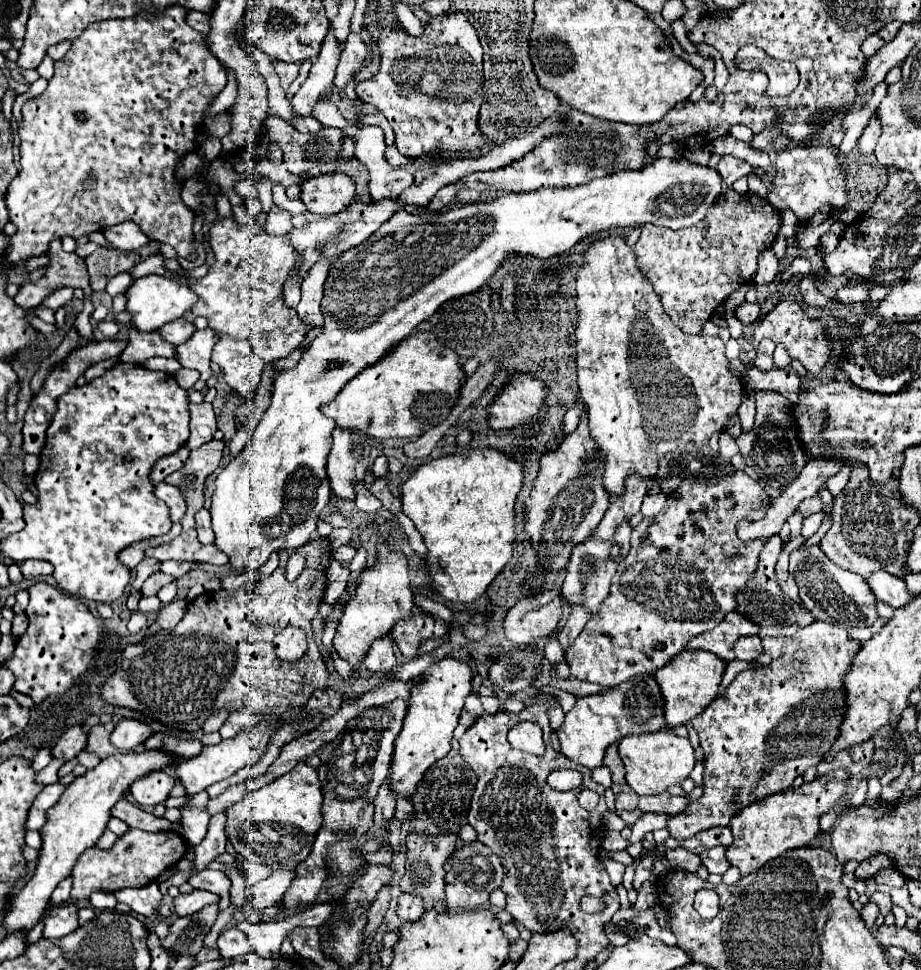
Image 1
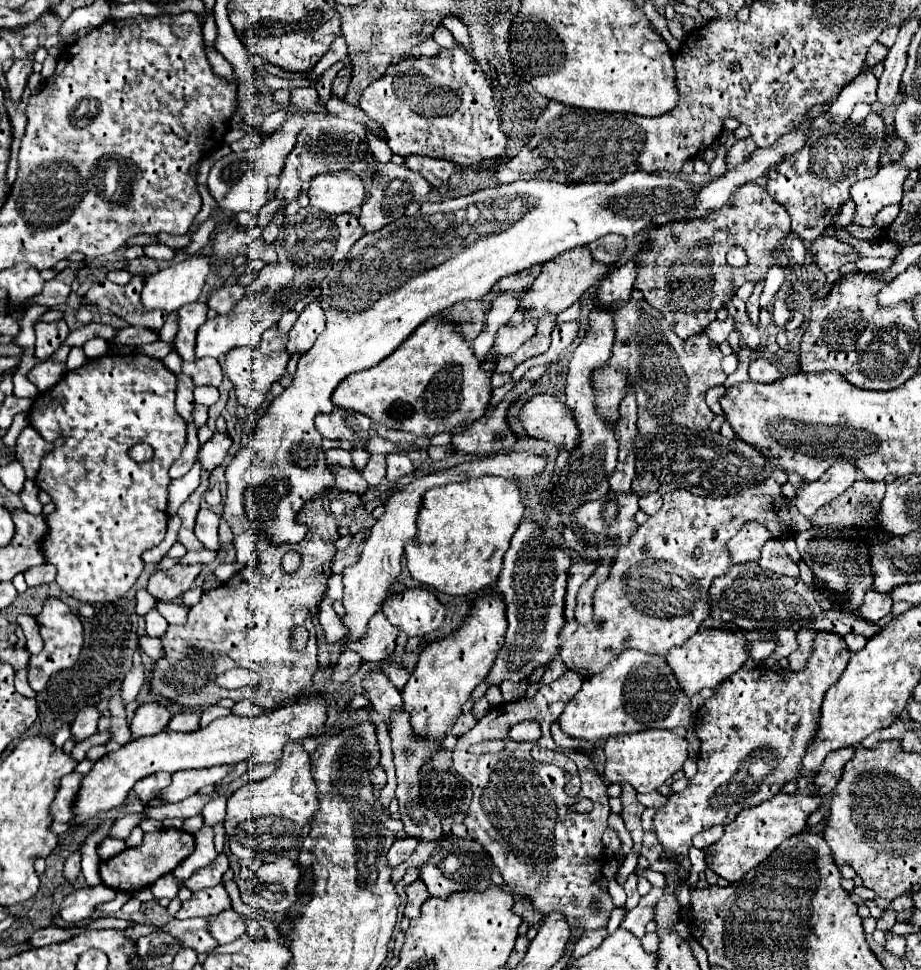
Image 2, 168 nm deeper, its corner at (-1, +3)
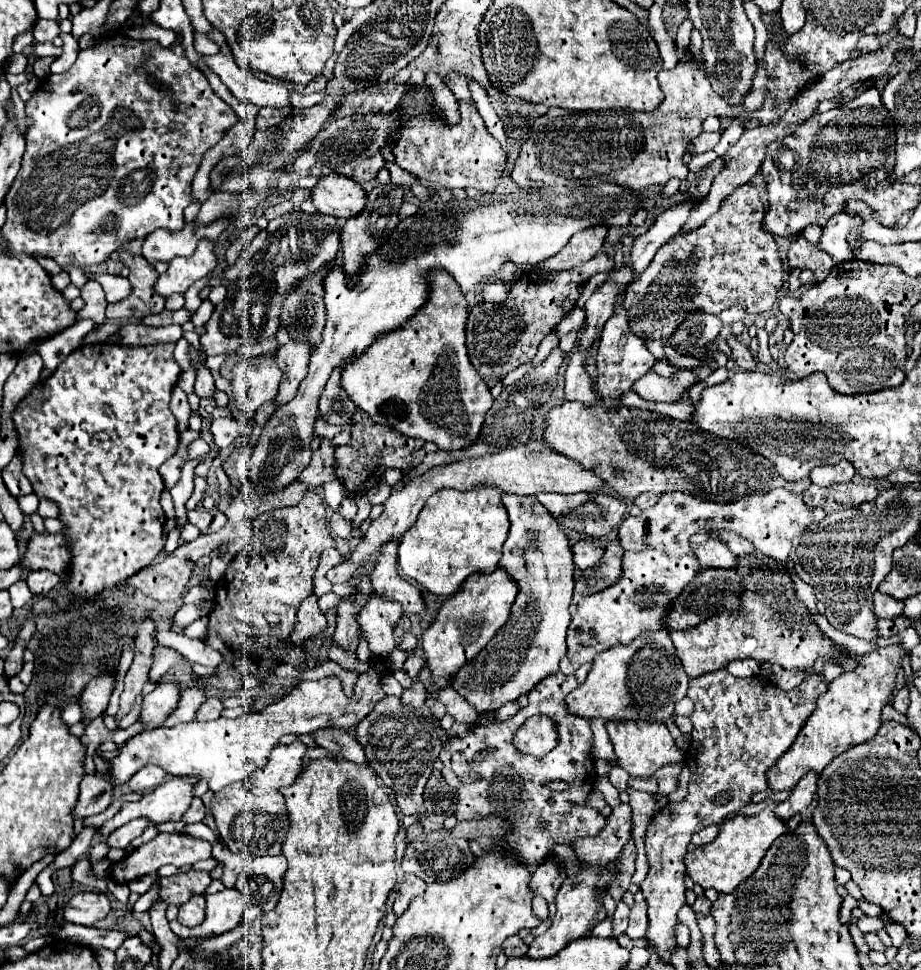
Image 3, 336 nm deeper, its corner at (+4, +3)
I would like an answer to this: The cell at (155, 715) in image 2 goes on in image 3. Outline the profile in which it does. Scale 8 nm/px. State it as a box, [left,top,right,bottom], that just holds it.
[141,683,181,729]

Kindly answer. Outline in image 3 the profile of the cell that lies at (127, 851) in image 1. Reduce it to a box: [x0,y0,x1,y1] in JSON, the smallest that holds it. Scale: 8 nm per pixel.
[111,833,211,883]

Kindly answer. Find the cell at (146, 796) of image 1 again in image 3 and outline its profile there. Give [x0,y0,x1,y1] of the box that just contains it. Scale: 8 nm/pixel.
[127,765,167,793]

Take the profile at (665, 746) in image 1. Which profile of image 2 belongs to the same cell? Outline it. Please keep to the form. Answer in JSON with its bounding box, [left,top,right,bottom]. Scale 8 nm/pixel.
[604,731,688,793]

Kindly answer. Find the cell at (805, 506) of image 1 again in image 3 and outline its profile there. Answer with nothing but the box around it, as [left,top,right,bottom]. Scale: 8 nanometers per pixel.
[809,461,855,487]

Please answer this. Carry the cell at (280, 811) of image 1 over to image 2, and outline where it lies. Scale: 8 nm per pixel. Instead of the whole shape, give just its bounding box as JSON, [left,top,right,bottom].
[224,743,318,863]

